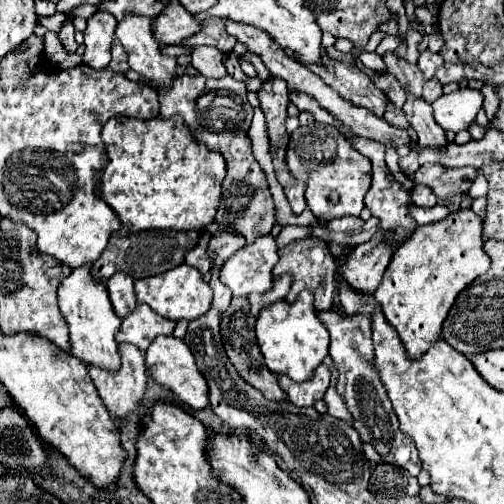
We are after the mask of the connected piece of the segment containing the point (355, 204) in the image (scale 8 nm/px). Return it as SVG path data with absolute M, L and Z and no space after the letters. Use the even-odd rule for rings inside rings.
M313 123L309 127L299 127L291 133L287 145L287 167L293 177L307 185L305 199L309 209L319 219L335 219L343 215L359 215L365 209L365 195L371 187L371 161L343 139L333 125ZM331 191L339 193L339 203L327 203Z

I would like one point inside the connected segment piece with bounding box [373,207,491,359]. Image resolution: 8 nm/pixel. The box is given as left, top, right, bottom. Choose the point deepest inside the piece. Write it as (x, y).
(440, 259)

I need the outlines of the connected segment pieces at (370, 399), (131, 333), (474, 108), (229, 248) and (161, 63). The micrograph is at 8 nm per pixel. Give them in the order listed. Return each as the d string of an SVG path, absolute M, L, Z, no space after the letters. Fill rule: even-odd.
M325 311L317 313L317 317L323 321L327 331L331 333L331 345L329 345L329 355L335 363L335 369L339 371L339 383L337 391L345 399L347 409L353 415L353 427L361 435L363 443L371 443L375 451L383 457L385 463L397 465L407 469L410 475L419 475L421 463L419 455L415 451L415 445L411 443L409 437L403 435L399 429L399 419L391 407L391 401L383 389L383 383L379 379L379 373L371 365L371 351L373 351L373 341L371 341L371 320L368 317L358 315L355 317L343 317L335 311Z
M137 305L137 309L123 319L117 341L131 343L141 351L145 351L157 335L171 335L173 329L175 321L155 315L147 305Z
M471 87L457 89L433 101L435 121L449 131L467 129L475 121L475 115L481 107L483 107L483 95L481 91L475 91Z
M217 225L209 227L209 231L211 231L211 239L209 239L207 255L211 257L211 269L221 269L221 265L227 261L227 257L237 253L245 245L245 239L235 237L237 233L233 233L229 229L221 229L221 233L219 233ZM223 233L231 233L231 235L223 235Z
M127 13L125 19L119 21L115 37L129 53L129 67L137 71L153 89L171 87L177 63L175 57L161 55L151 33L151 19Z

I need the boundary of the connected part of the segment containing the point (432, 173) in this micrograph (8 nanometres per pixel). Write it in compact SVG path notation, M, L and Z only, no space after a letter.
M437 163L421 165L415 173L409 175L409 179L415 185L429 185L439 199L449 199L449 197L467 193L473 177L475 177L475 169L471 167L453 169Z

